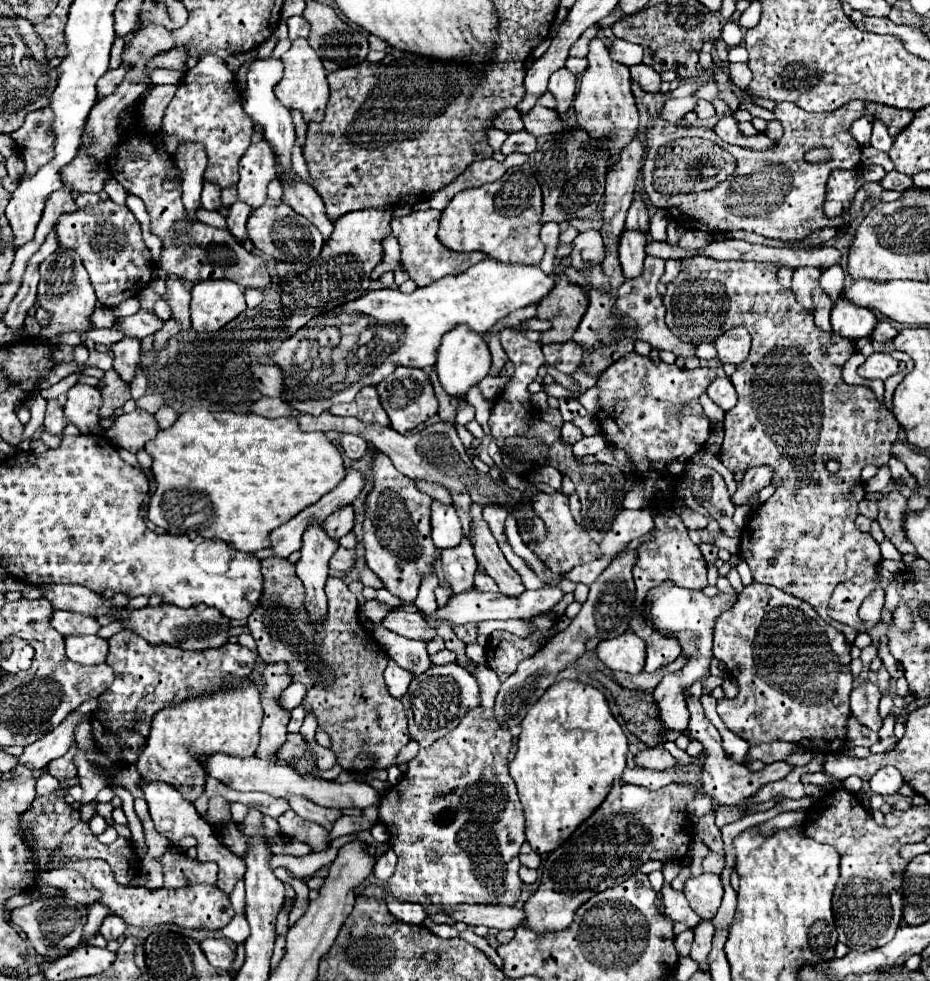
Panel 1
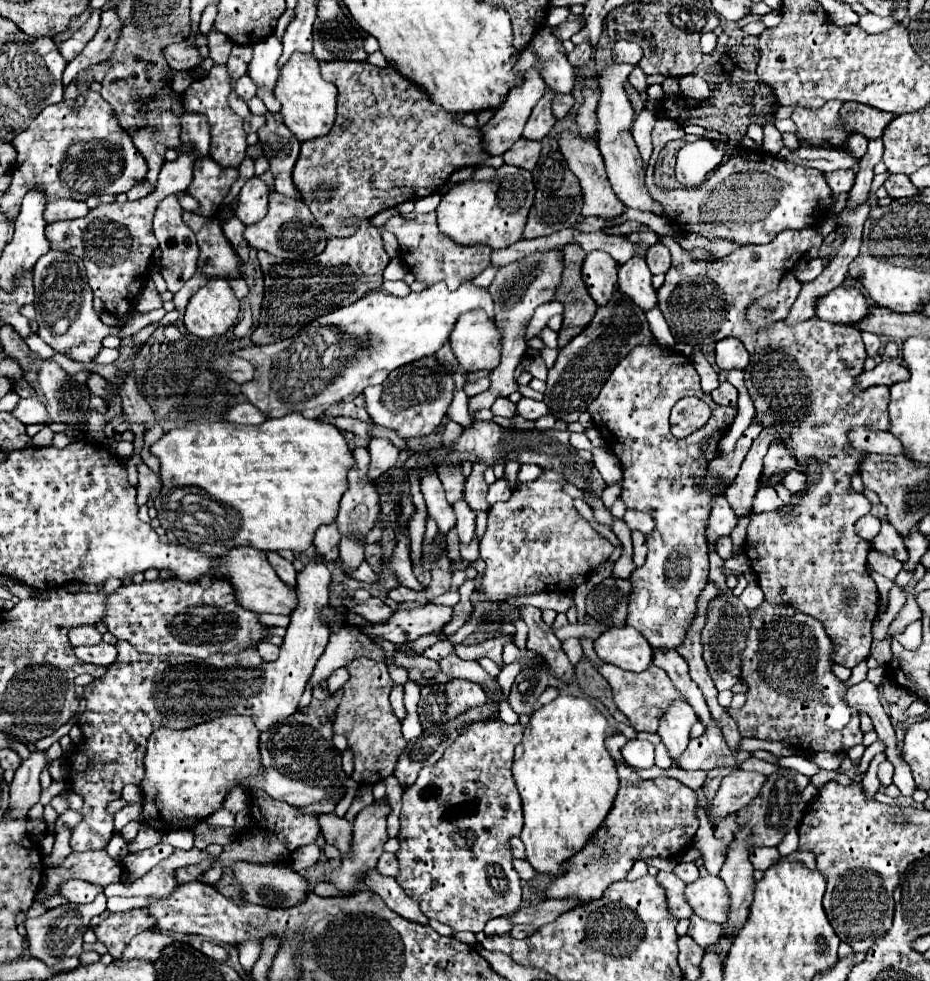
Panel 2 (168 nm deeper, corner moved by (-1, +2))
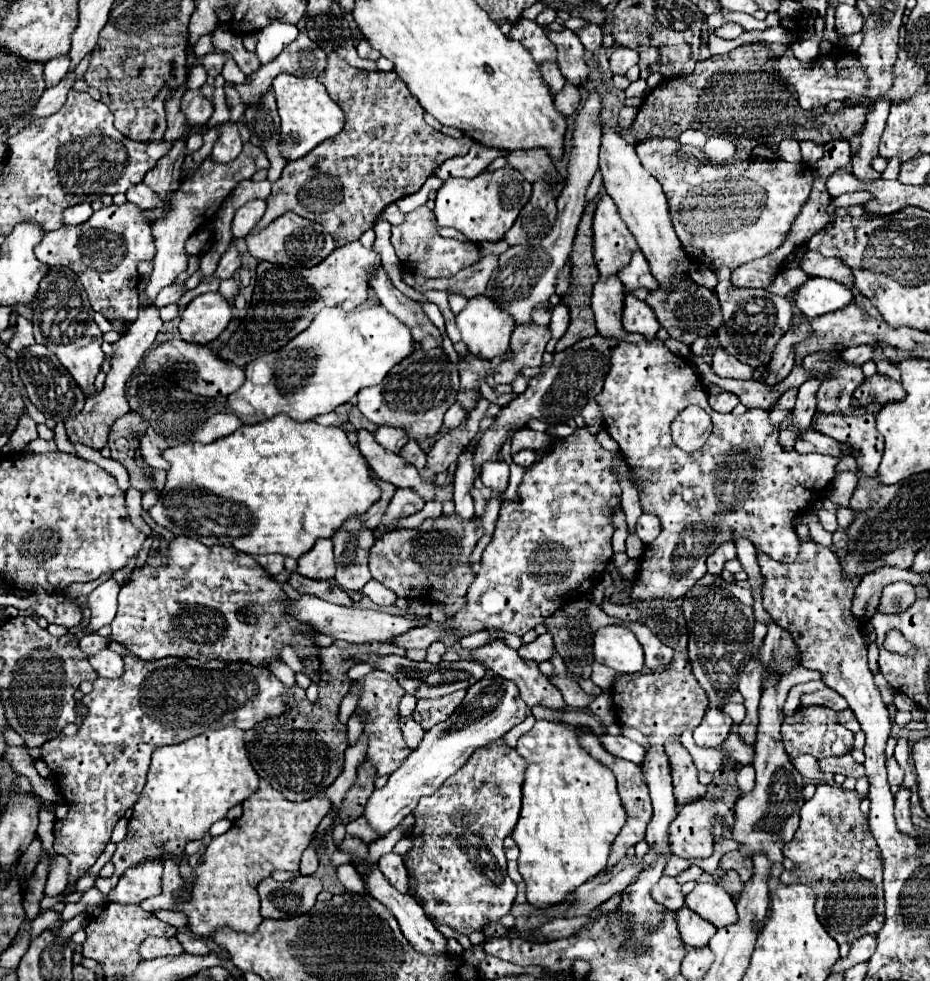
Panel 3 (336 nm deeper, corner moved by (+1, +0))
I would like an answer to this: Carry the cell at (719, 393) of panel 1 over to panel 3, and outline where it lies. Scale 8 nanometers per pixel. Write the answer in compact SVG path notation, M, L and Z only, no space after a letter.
M720 391L720 393L710 395L710 407L718 413L730 413L738 403L740 403L738 397L730 391Z

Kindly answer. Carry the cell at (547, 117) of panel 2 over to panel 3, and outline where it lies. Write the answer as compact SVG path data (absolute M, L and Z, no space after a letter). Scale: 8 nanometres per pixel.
M542 63L540 65L540 71L542 71L542 81L550 87L552 97L556 97L562 91L564 83L566 83L566 79L560 75L558 65L556 63Z

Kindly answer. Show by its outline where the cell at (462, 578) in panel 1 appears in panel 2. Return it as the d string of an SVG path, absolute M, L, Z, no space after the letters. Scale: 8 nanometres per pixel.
M464 499L456 501L452 507L454 507L454 513L456 513L456 517L458 517L458 521L456 521L456 531L458 531L460 543L470 543L470 539L474 537L476 513L466 505Z

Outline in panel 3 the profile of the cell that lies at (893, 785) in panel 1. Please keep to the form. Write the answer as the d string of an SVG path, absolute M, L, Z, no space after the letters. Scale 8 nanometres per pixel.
M894 757L886 761L886 769L888 769L888 783L900 785L902 783L902 777L904 777L904 771L898 767L898 763L896 763Z

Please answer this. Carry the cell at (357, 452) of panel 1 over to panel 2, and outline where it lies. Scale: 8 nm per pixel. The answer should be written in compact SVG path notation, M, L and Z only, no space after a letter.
M364 447L354 449L354 459L356 467L348 473L350 489L344 493L340 501L340 511L338 511L338 531L340 531L340 561L342 561L342 571L344 575L352 577L354 569L362 565L364 561L364 547L366 547L366 535L368 531L376 525L378 515L380 515L380 495L376 491L376 485L370 485L370 479L366 477L366 469L370 465L370 455Z

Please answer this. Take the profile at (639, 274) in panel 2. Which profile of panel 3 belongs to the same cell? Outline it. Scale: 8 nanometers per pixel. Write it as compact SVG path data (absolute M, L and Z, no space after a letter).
M626 293L624 299L624 329L630 333L642 333L646 335L648 341L656 339L656 331L660 329L660 323L652 311L652 307L648 307L646 301L638 299L634 293Z

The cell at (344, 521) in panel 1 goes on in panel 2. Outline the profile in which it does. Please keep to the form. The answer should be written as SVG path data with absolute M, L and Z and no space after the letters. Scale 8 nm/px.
M336 523L318 527L318 531L314 535L316 557L322 557L322 561L326 561L326 563L336 561L338 559L338 543L340 543L340 533L338 533Z

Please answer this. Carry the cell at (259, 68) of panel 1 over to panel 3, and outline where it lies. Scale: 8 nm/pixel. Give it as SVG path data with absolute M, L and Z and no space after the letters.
M270 23L264 27L264 31L258 33L258 45L256 45L256 55L260 63L268 63L280 55L280 51L292 43L298 37L298 27L296 25L284 25L284 23Z

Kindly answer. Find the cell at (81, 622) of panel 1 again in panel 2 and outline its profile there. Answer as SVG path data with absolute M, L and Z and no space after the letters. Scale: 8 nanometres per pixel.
M95 626L76 627L76 629L70 629L70 643L74 647L78 645L96 645L102 641L102 635L98 633L98 629Z

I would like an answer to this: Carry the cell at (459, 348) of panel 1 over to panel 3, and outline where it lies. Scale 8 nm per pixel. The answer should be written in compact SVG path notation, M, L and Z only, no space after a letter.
M478 295L456 315L456 327L468 351L482 359L494 359L508 351L514 331L512 317L504 315L492 299Z

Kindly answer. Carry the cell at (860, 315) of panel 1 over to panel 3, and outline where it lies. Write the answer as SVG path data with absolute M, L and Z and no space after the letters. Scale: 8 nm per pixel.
M810 277L792 297L796 301L796 307L808 317L822 317L826 313L838 311L854 303L854 293L846 285L832 281L832 279L822 279L822 277Z

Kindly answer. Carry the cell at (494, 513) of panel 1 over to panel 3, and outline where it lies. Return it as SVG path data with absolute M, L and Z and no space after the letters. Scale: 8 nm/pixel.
M494 461L494 463L486 463L482 467L480 479L484 483L484 487L490 487L492 491L504 493L508 487L508 465L504 461Z

